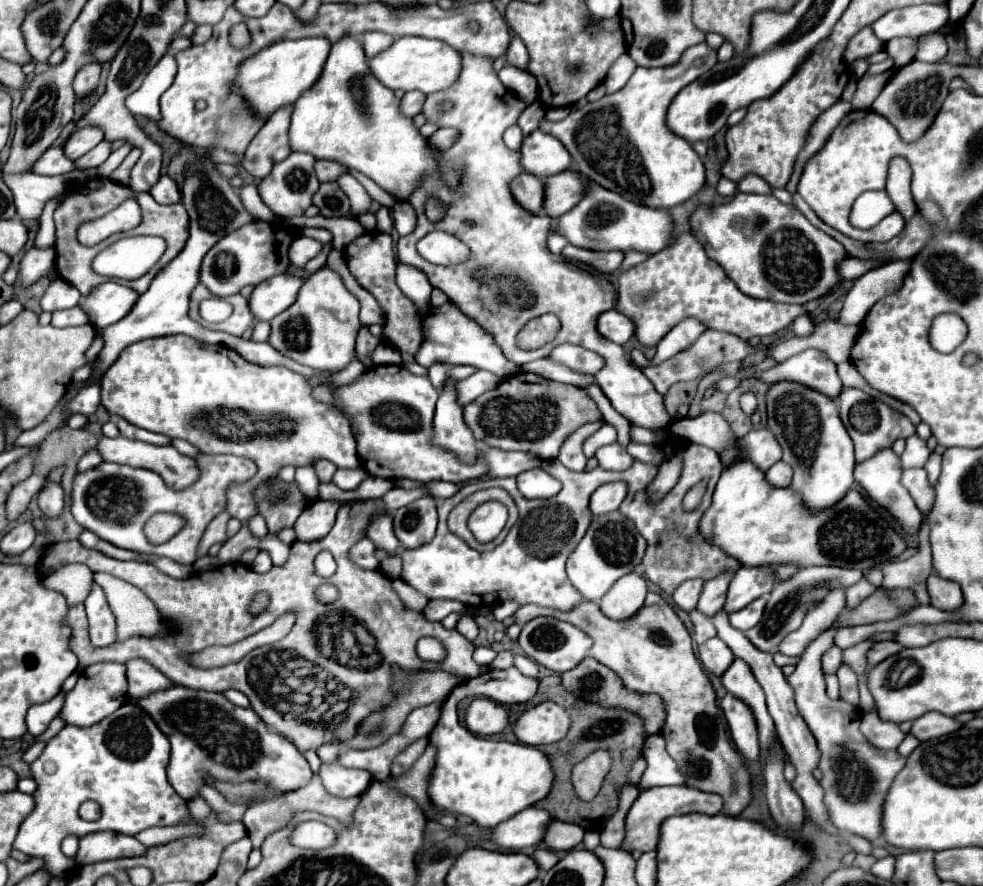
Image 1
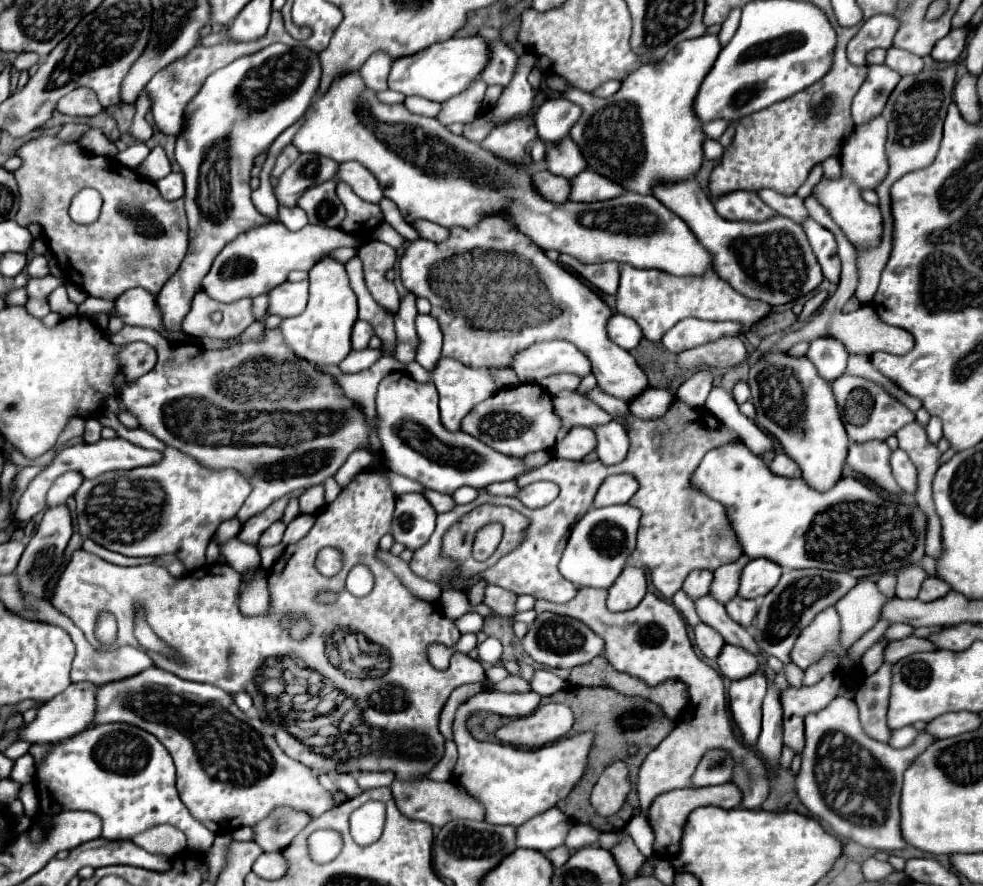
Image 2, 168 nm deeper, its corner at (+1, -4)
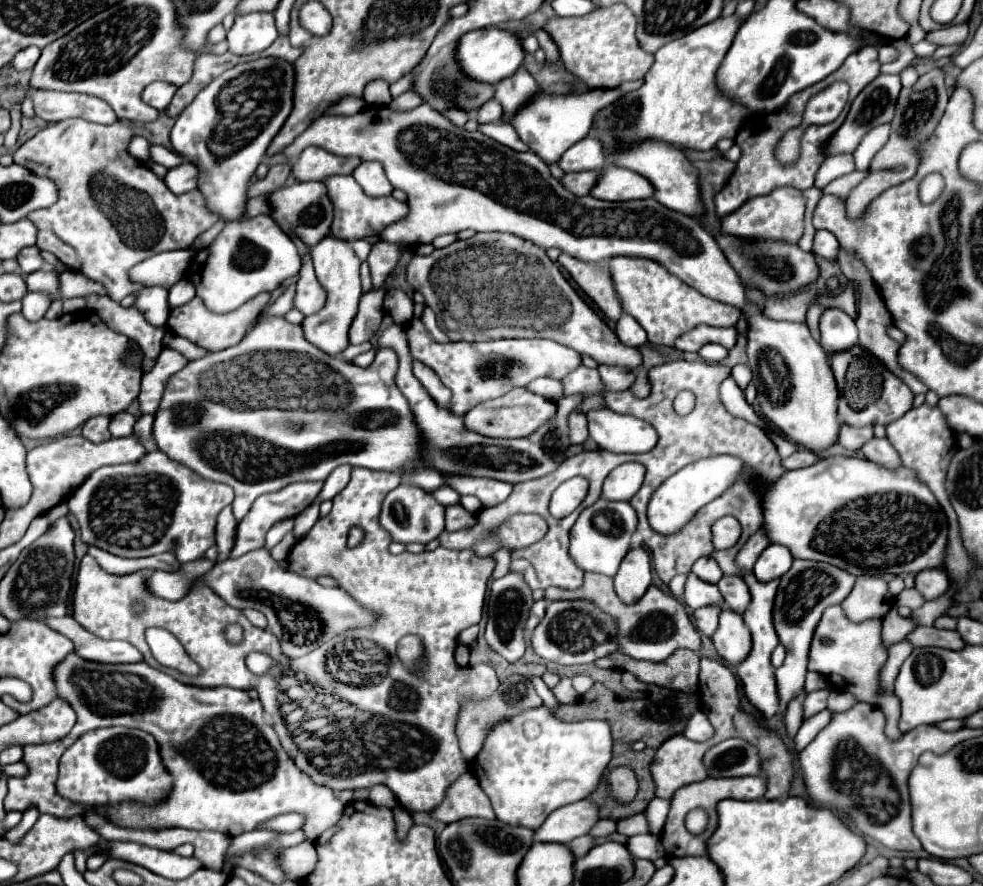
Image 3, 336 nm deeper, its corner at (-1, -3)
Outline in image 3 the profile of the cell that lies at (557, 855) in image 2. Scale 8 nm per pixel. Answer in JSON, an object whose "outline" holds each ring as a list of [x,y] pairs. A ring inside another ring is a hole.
{"outline":[[[585,835],[585,837],[573,839],[573,841],[569,843],[569,849],[571,849],[571,853],[573,853],[575,857],[583,857],[593,845],[595,845],[595,841],[593,841],[589,835]]]}

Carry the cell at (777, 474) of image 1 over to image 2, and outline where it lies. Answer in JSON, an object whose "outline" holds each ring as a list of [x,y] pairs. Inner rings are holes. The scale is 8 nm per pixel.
{"outline":[[[777,454],[771,462],[769,462],[769,468],[771,472],[775,472],[777,476],[789,476],[789,478],[799,478],[801,476],[801,470],[799,466],[795,464],[795,460],[791,460],[787,454]]]}

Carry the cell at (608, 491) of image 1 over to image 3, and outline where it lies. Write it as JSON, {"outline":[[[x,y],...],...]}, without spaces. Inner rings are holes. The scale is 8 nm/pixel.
{"outline":[[[625,463],[615,467],[603,483],[603,499],[629,501],[641,487],[645,467],[641,463]]]}

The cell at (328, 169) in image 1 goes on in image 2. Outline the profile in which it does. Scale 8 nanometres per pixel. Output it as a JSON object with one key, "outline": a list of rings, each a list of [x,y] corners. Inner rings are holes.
{"outline":[[[345,162],[345,164],[341,164],[337,178],[343,180],[343,182],[347,182],[353,188],[353,192],[359,198],[367,200],[367,202],[379,202],[383,198],[383,192],[381,192],[379,182],[359,162]]]}

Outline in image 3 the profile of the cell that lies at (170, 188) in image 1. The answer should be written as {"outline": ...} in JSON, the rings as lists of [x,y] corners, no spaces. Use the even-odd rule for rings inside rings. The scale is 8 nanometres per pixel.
{"outline":[[[183,163],[179,167],[173,167],[165,175],[165,183],[177,195],[193,191],[197,187],[197,167],[191,163]]]}

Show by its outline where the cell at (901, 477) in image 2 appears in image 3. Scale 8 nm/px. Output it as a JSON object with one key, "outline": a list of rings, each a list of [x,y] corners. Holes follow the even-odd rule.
{"outline":[[[871,439],[863,445],[863,457],[885,467],[885,469],[897,469],[903,467],[901,457],[897,455],[897,449],[887,441],[887,439]]]}

